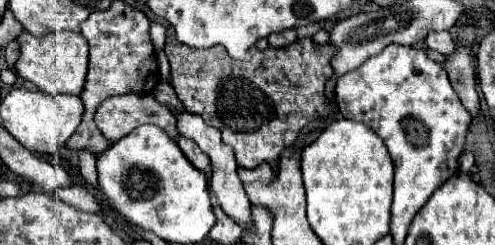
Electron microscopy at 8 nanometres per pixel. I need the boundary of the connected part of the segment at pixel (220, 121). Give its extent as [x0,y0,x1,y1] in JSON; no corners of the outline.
[165,38,337,168]

